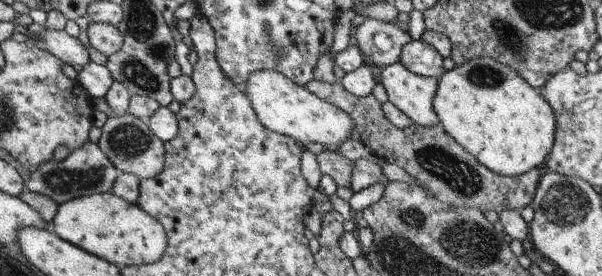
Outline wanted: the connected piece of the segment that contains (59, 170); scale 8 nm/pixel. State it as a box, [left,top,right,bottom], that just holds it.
[24,141,118,204]

